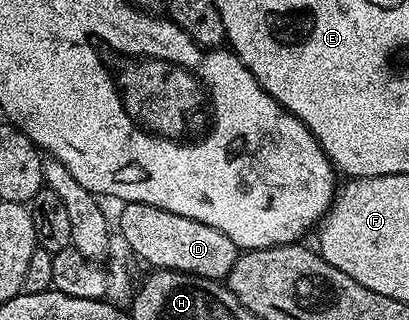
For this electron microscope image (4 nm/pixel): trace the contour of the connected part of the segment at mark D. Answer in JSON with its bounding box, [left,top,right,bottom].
[118,202,240,282]

